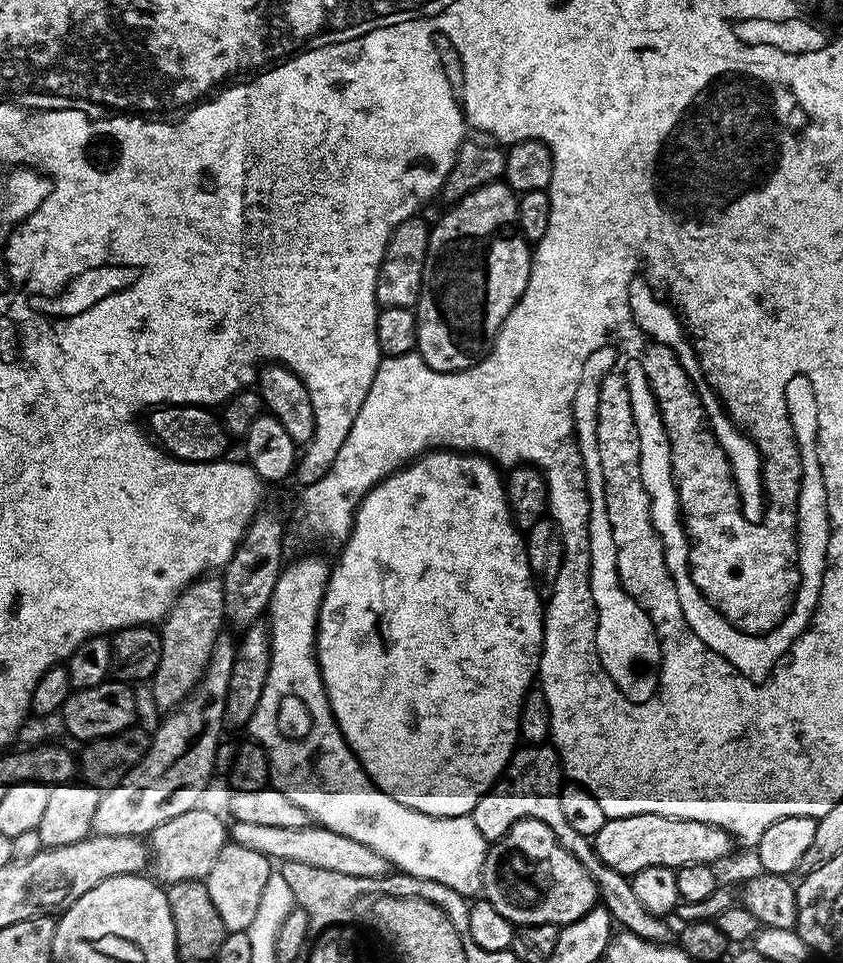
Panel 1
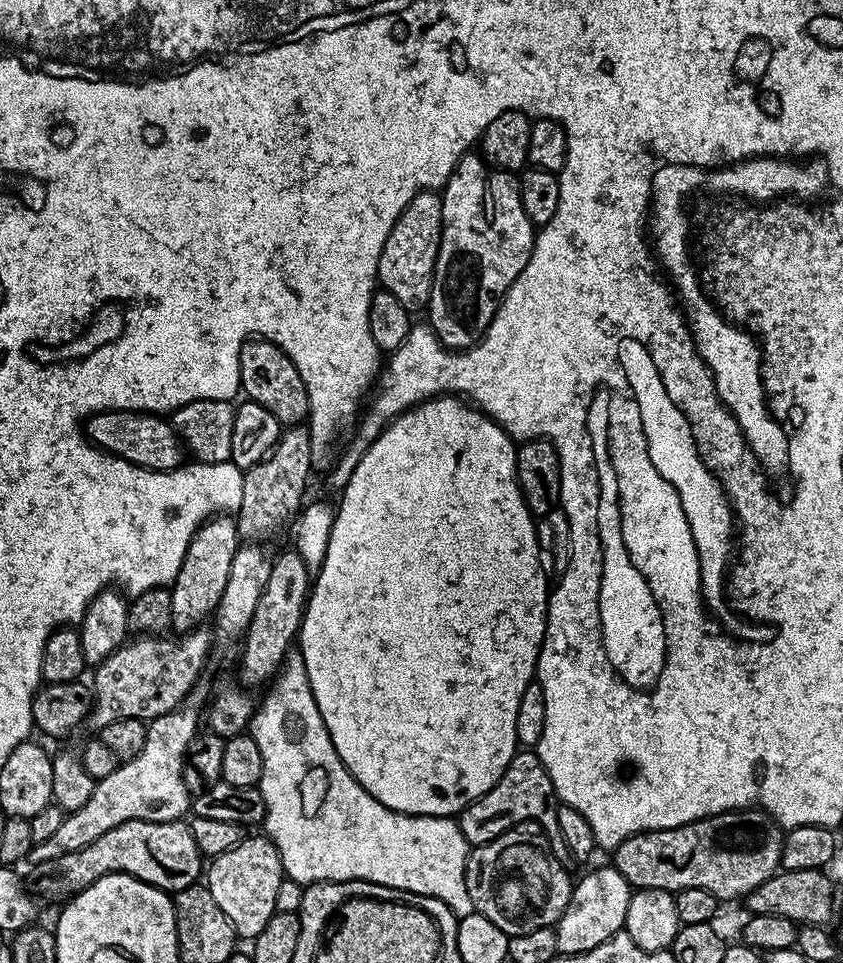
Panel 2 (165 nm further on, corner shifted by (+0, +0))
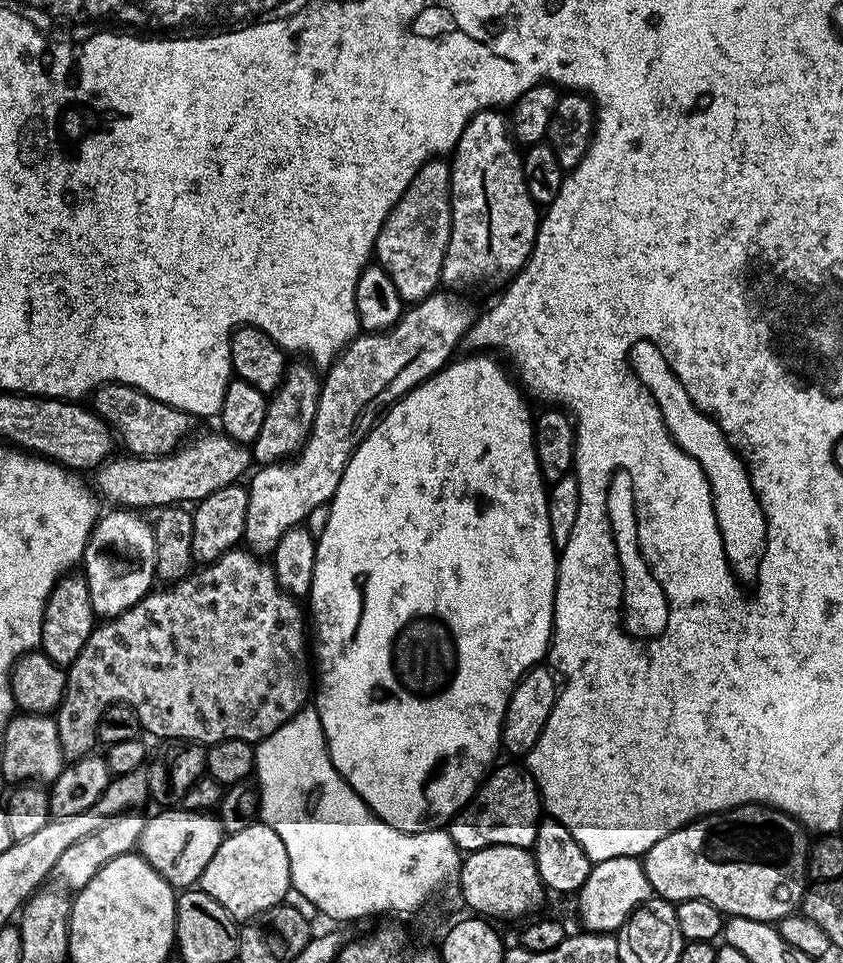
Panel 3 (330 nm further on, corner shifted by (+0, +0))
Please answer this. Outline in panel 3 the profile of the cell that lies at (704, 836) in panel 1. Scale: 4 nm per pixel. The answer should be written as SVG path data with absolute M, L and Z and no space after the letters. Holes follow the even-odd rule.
M745 804L739 808L728 808L725 812L701 816L699 820L666 834L666 838L658 838L658 842L644 852L642 863L653 893L659 899L673 902L705 900L728 916L779 922L793 915L804 900L804 893L810 884L809 847L809 833L799 820L774 808Z

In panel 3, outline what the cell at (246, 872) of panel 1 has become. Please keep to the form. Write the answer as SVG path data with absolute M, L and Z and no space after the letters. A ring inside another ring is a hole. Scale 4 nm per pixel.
M263 822L227 833L206 870L202 870L198 888L210 894L237 922L253 920L275 904L285 903L292 880L290 858L279 834Z

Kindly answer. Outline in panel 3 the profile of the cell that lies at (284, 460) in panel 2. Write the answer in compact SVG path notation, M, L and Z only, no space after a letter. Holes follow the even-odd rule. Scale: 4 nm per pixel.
M304 358L287 365L284 380L276 391L268 396L266 419L262 422L262 431L250 446L252 459L257 465L274 464L287 460L300 451L300 447L308 440L314 422L314 414L318 414L318 398L320 397L321 373L317 365Z

